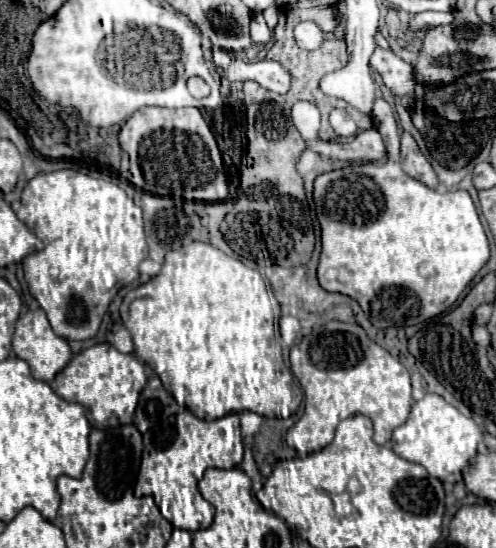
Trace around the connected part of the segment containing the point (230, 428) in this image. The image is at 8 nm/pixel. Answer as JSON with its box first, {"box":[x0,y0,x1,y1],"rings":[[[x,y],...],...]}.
{"box":[134,410,242,532],"rings":[[[190,410],[178,412],[170,422],[150,428],[144,434],[144,452],[142,454],[139,474],[134,487],[136,497],[150,494],[154,496],[156,506],[160,508],[162,516],[174,526],[188,532],[196,532],[208,528],[214,518],[214,506],[206,502],[198,490],[198,482],[202,479],[206,468],[234,468],[242,462],[242,434],[240,434],[240,418],[238,414],[226,414],[218,420],[202,420],[196,418]]]}

